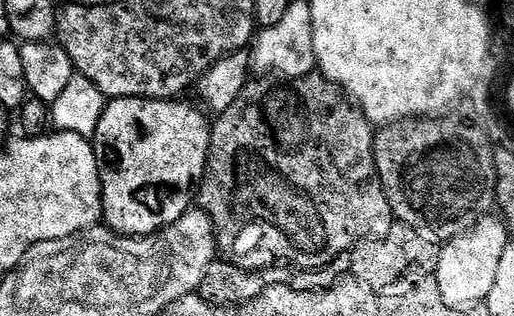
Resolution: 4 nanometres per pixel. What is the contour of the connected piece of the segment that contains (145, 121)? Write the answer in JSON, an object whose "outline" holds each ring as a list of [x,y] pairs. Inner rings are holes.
{"outline":[[[117,97],[106,102],[106,109],[100,117],[100,123],[96,127],[93,136],[95,154],[99,160],[99,178],[103,188],[103,218],[105,225],[108,225],[115,235],[124,237],[149,237],[153,233],[159,233],[162,229],[167,229],[173,223],[177,223],[192,208],[194,199],[197,197],[197,187],[202,186],[204,176],[207,172],[207,159],[211,156],[211,131],[212,122],[207,122],[206,112],[198,113],[191,105],[186,105],[186,100],[172,99],[169,101],[150,101],[144,97]]]}

